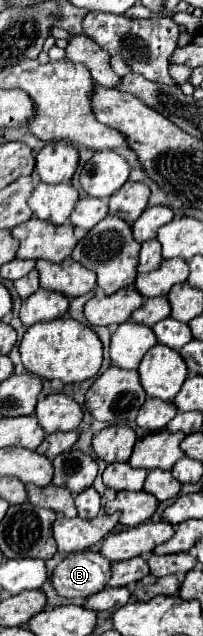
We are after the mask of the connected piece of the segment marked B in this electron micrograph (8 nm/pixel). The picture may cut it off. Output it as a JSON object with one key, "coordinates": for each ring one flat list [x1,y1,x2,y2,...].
{"coordinates":[[75,552,55,566,49,582,63,598,87,598,105,588,109,568,111,562,99,552]]}

